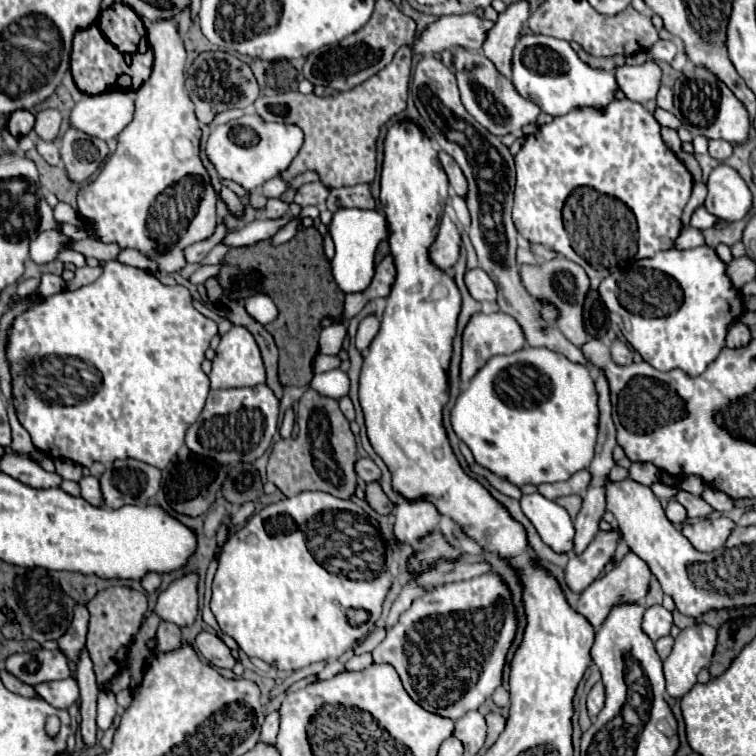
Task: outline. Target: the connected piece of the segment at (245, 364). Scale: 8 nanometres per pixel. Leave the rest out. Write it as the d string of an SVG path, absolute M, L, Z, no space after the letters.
M232 326L220 340L216 348L216 356L212 360L210 372L210 388L242 388L242 386L258 386L266 382L266 372L262 364L262 356L254 336L244 326Z

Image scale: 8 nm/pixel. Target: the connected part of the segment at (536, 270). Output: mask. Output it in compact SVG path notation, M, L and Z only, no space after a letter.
M556 256L552 260L538 260L536 264L524 264L520 266L520 274L522 274L522 282L526 286L526 290L542 304L552 304L558 308L558 318L556 318L556 326L560 328L560 332L574 344L580 346L582 342L588 340L586 332L584 332L584 324L582 324L582 302L584 296L588 292L588 276L582 270L582 266L578 266L576 262L570 262L564 256Z

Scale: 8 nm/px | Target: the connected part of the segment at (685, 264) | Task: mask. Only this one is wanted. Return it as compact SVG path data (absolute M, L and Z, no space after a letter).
M698 246L692 250L672 248L658 252L654 258L638 260L604 278L598 286L598 294L608 308L610 320L650 366L660 372L680 368L690 376L702 374L702 370L706 370L706 366L720 354L728 326L738 320L744 310L740 292L734 290L730 278L726 276L726 264L710 246Z

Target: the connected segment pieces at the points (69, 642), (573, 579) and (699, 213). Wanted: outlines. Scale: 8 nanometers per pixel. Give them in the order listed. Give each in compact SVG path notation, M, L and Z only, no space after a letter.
M76 606L70 630L58 640L58 648L68 660L78 662L80 652L84 650L86 632L88 632L88 610L86 606Z
M618 528L598 530L592 544L580 556L570 556L566 566L566 582L574 592L586 590L602 574L606 562L614 556L620 538L622 532Z
M700 206L698 210L694 210L692 220L690 220L690 224L692 224L694 228L700 228L700 230L712 228L716 222L720 222L720 218L718 218L718 216L714 216L714 214L710 214L704 206Z

